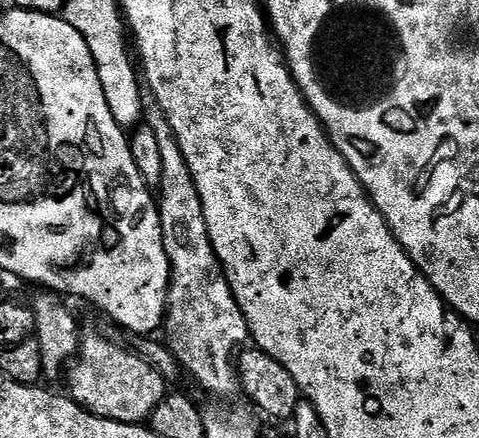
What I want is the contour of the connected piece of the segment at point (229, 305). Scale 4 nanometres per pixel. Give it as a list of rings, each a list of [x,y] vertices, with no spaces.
[[[151,101],[144,106],[143,119],[146,126],[157,133],[157,146],[161,149],[161,185],[157,188],[157,202],[161,217],[161,233],[165,241],[165,253],[171,266],[171,284],[167,294],[167,313],[165,316],[165,342],[167,348],[175,354],[180,368],[195,378],[199,387],[204,387],[211,395],[219,399],[231,399],[240,394],[241,388],[237,378],[237,352],[248,342],[247,322],[233,297],[233,289],[229,289],[229,281],[223,272],[221,261],[213,249],[213,241],[209,241],[209,225],[205,225],[205,209],[201,209],[201,193],[197,193],[197,185],[193,185],[193,173],[189,173],[189,165],[177,145],[177,137],[169,127],[169,121],[158,103]]]

